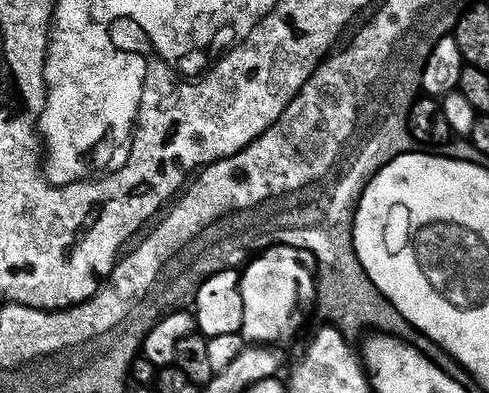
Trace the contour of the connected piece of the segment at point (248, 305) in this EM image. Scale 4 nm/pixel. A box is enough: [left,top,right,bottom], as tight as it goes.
[239,246,309,344]

